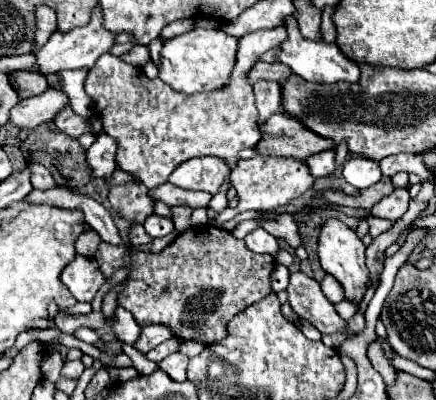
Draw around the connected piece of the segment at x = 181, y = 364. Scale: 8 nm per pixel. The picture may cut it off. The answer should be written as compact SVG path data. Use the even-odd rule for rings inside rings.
M176 352L176 354L170 354L166 356L162 362L160 362L160 368L176 382L184 382L186 380L186 364L188 364L188 356Z

